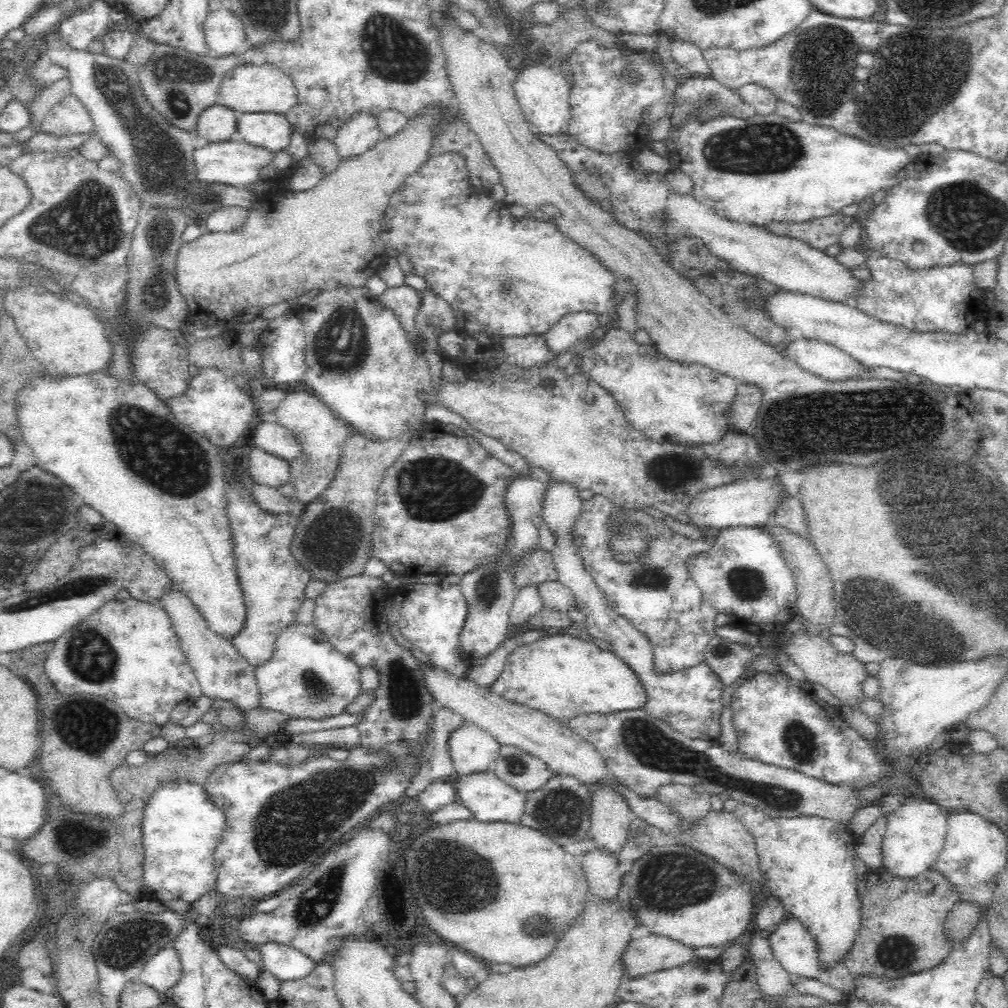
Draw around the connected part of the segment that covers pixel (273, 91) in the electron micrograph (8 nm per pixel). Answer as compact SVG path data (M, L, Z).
M247 62L245 65L239 64L230 68L220 80L219 86L220 103L225 107L235 110L238 114L254 112L276 112L285 114L297 103L297 90L287 74L280 71L277 66L264 63L263 65L252 65Z

